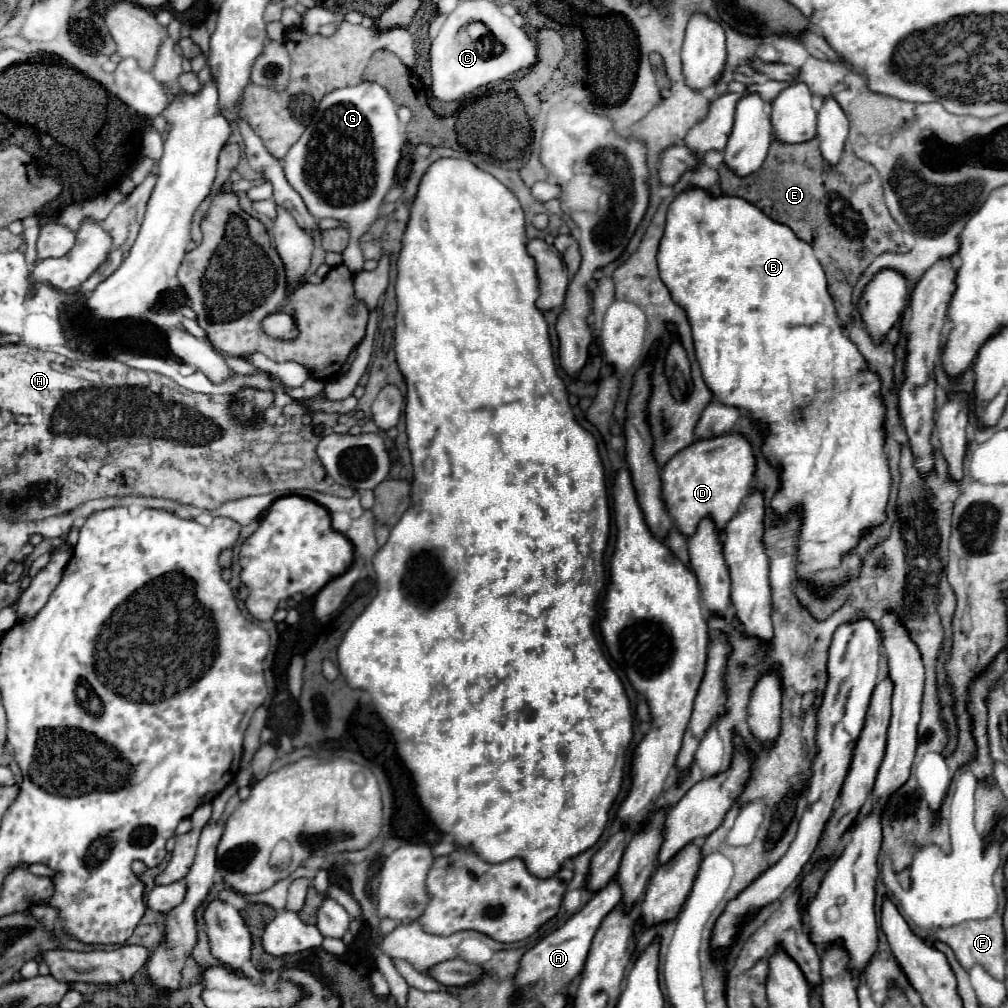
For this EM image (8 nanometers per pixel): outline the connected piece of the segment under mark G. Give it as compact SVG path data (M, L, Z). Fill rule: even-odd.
M378 84L338 88L322 98L312 122L284 158L286 180L302 196L310 214L316 220L336 218L348 224L350 246L342 256L352 274L362 272L360 236L376 222L402 158L406 136L396 110L390 94Z

